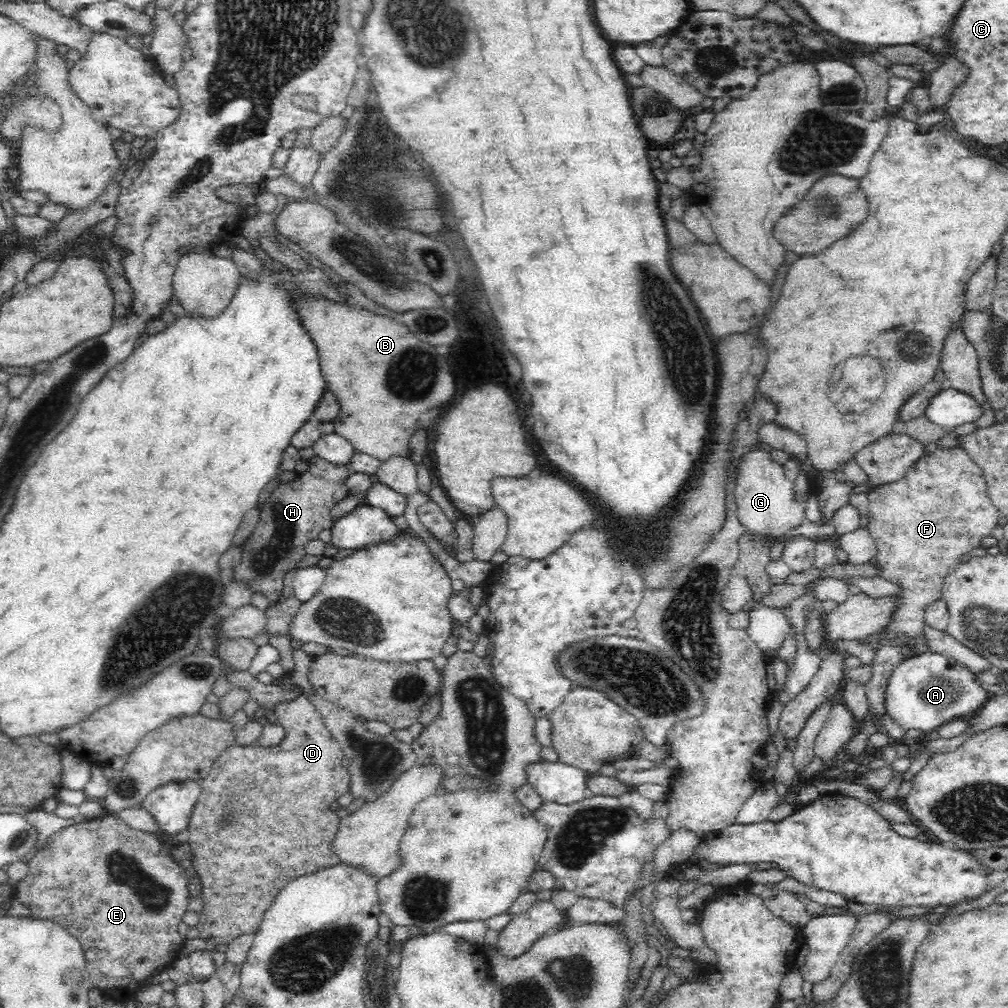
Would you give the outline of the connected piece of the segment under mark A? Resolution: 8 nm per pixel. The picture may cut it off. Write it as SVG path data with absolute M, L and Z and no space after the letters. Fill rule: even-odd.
M924 653L909 656L892 672L886 690L886 709L890 718L907 730L936 732L944 723L970 718L989 700L978 674L944 654Z

